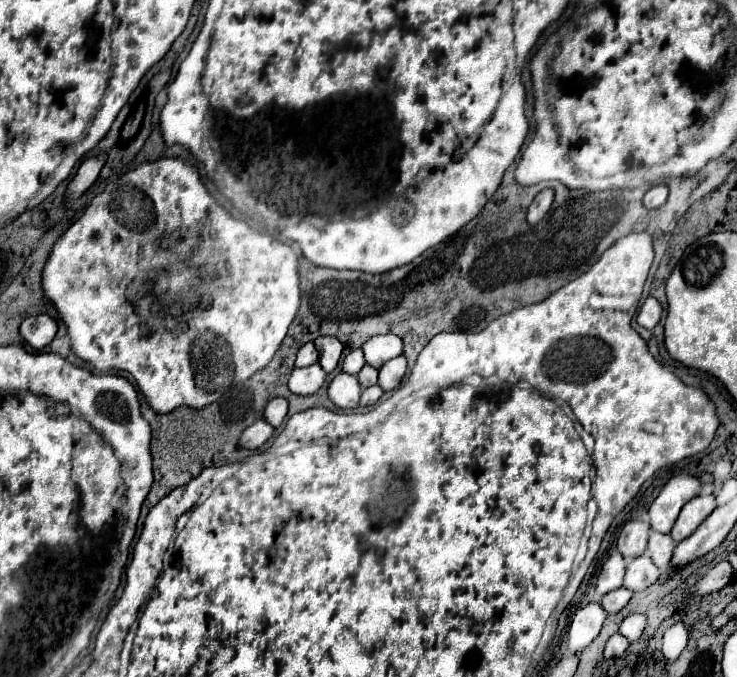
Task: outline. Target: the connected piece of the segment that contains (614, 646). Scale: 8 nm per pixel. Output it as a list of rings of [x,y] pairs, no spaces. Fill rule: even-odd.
[[[620,633],[612,635],[612,637],[608,639],[608,643],[606,643],[606,649],[604,649],[604,659],[620,657],[620,655],[626,651],[626,647],[628,647],[628,645],[630,645],[630,643],[628,643],[628,639],[626,639],[626,637],[622,637]]]

